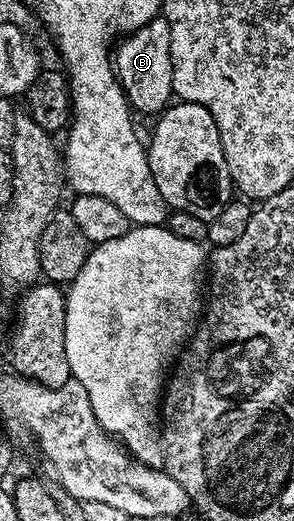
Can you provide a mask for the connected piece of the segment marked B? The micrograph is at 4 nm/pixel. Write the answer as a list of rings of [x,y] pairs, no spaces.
[[[157,16],[145,26],[127,35],[115,47],[114,69],[116,79],[119,80],[124,94],[128,97],[128,105],[132,107],[133,111],[137,115],[159,115],[160,111],[165,109],[174,98],[172,65],[170,64],[170,24],[168,21],[163,16]]]

